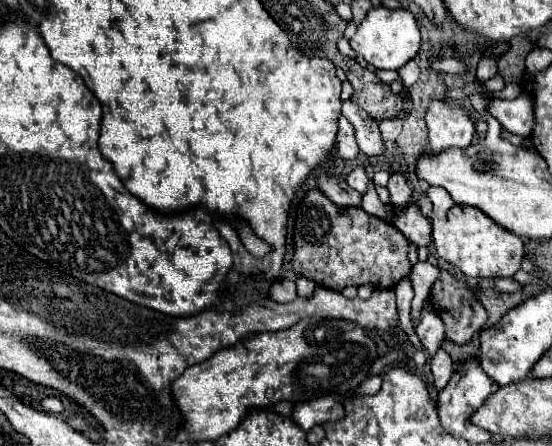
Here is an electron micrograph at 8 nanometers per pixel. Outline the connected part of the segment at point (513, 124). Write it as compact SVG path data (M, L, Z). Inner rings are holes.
M521 94L515 100L493 100L489 112L503 124L511 134L527 138L533 130L534 110L529 94Z

